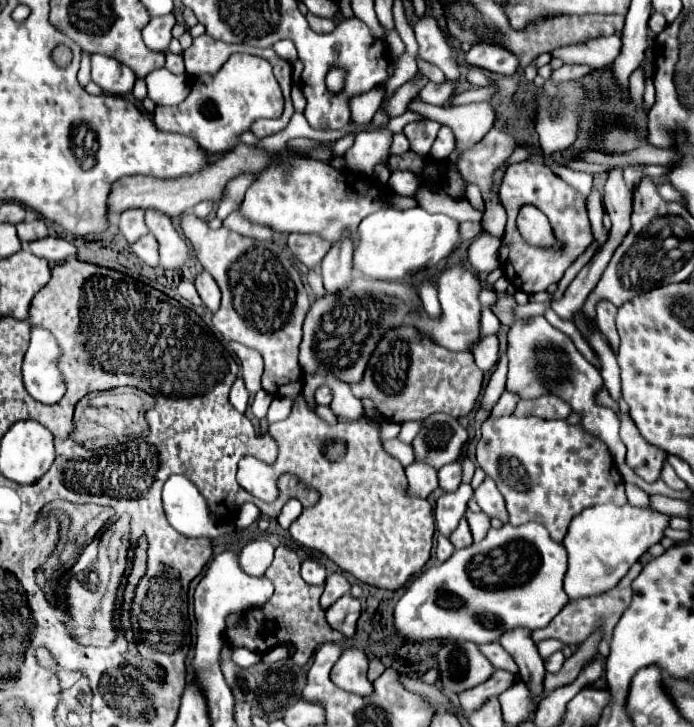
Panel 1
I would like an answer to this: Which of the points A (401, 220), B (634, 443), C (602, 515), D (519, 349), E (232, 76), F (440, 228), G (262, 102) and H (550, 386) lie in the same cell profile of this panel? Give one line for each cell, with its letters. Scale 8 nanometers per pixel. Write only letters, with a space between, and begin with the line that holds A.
A F
B
C
D H
E G

